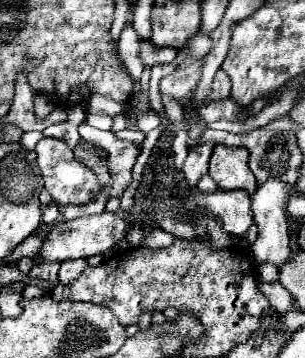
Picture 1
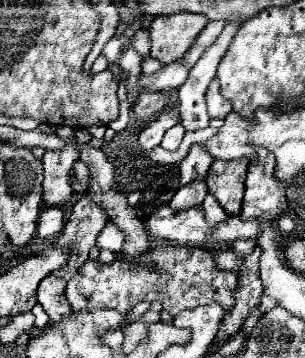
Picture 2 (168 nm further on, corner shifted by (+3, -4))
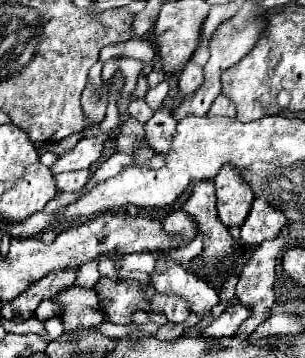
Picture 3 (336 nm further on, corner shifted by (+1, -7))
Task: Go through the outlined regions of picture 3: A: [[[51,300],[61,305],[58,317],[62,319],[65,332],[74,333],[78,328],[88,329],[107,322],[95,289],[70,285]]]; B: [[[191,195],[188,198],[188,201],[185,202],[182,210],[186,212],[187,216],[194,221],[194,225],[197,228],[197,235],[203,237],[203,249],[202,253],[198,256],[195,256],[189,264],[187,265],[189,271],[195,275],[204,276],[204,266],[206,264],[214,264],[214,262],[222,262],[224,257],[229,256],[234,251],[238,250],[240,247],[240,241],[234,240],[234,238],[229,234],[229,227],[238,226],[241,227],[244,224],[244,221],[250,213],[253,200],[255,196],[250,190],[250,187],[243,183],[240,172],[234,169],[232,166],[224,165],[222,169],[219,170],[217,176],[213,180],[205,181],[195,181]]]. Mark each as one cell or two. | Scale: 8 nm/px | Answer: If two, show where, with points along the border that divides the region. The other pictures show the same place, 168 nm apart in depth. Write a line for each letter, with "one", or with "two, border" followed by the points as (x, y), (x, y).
A: one
B: two, border (213, 180), (216, 214), (228, 227)

